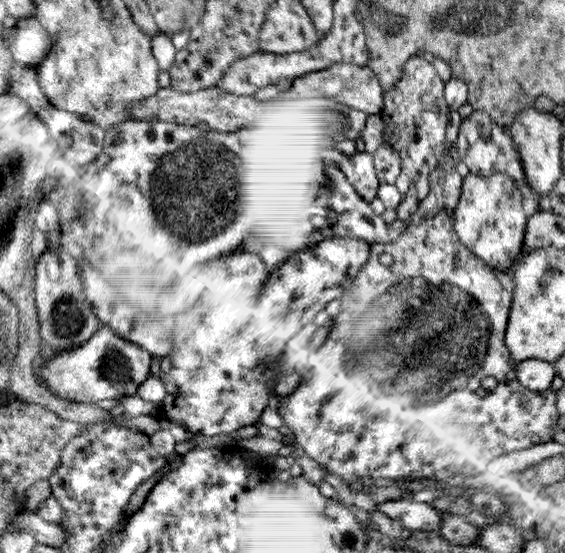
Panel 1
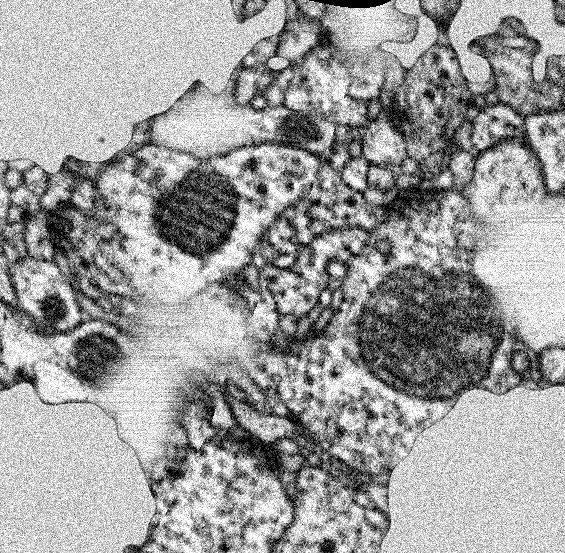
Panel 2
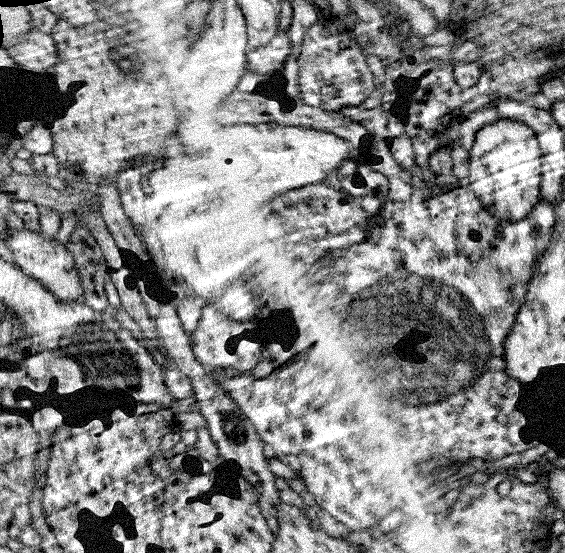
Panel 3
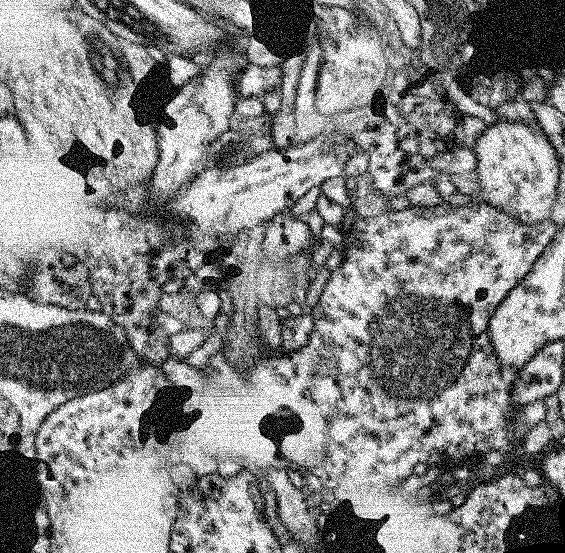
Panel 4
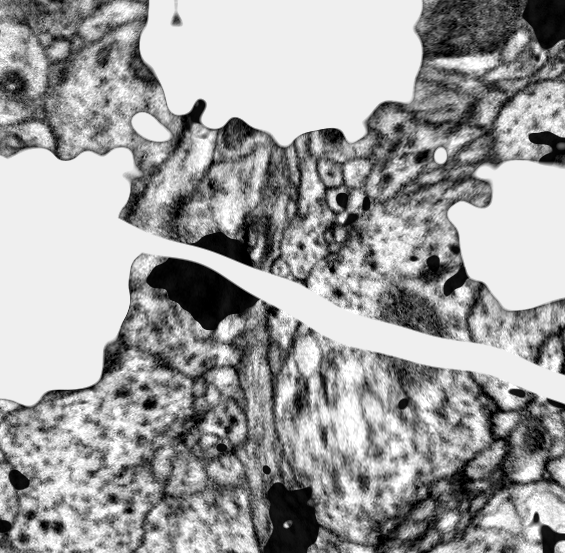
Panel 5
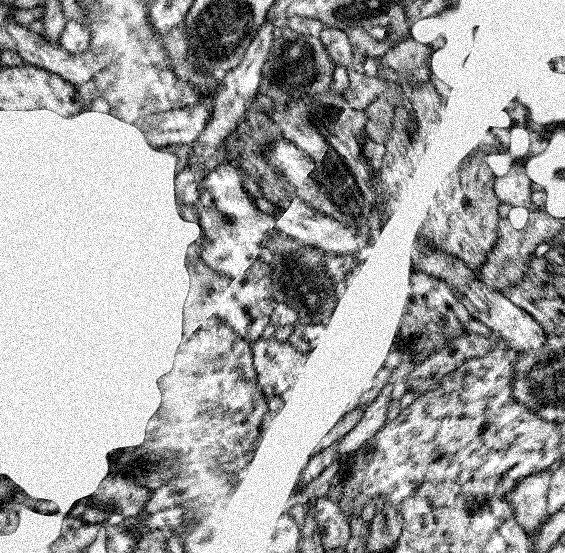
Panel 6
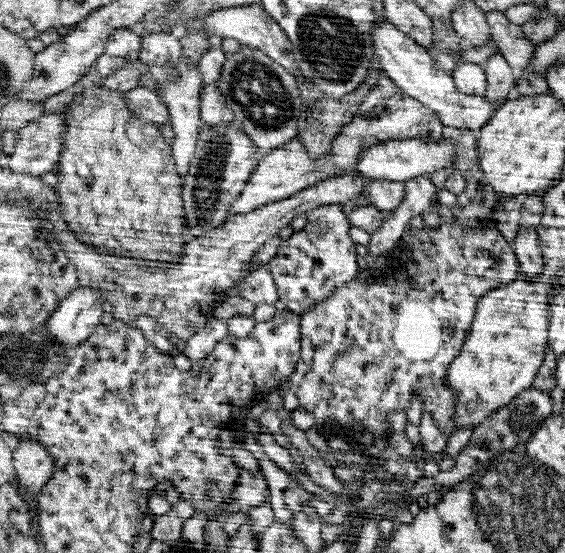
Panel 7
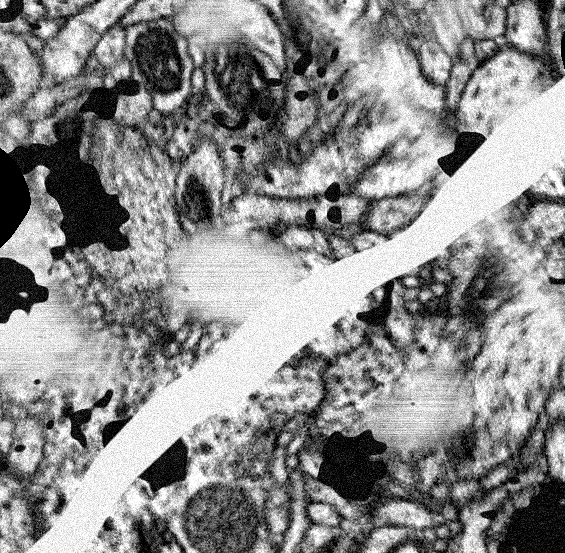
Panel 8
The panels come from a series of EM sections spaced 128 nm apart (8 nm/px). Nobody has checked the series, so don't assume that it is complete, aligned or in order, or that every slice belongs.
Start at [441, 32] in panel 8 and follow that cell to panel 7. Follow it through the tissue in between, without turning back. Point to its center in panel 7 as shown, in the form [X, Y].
[470, 22]

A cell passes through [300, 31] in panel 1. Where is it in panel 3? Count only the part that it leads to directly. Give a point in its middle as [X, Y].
[262, 8]

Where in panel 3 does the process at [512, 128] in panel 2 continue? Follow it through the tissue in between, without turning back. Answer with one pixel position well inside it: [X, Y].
[476, 122]

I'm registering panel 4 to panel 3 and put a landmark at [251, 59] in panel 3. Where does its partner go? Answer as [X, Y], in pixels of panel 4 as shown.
[262, 77]

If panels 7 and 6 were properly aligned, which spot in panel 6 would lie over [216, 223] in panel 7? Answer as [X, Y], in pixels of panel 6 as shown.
[345, 242]

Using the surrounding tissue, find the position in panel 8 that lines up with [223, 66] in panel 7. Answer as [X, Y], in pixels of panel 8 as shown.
[207, 53]

